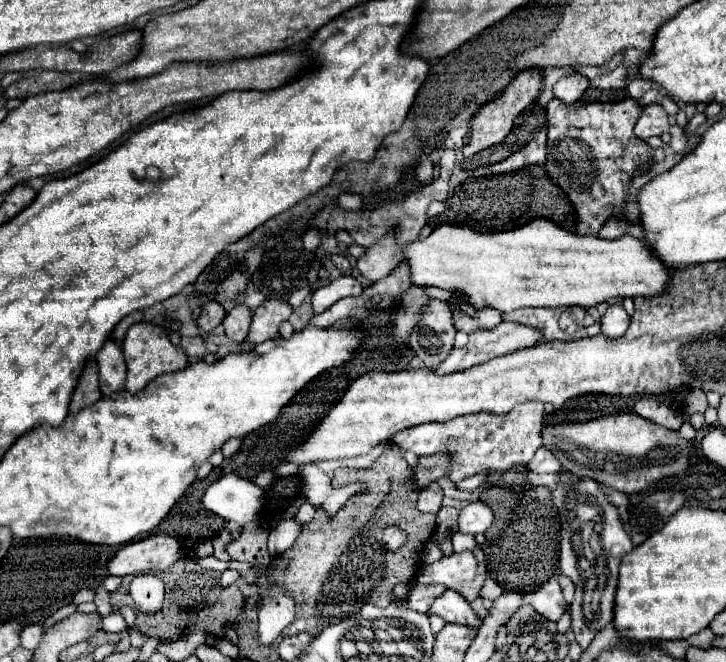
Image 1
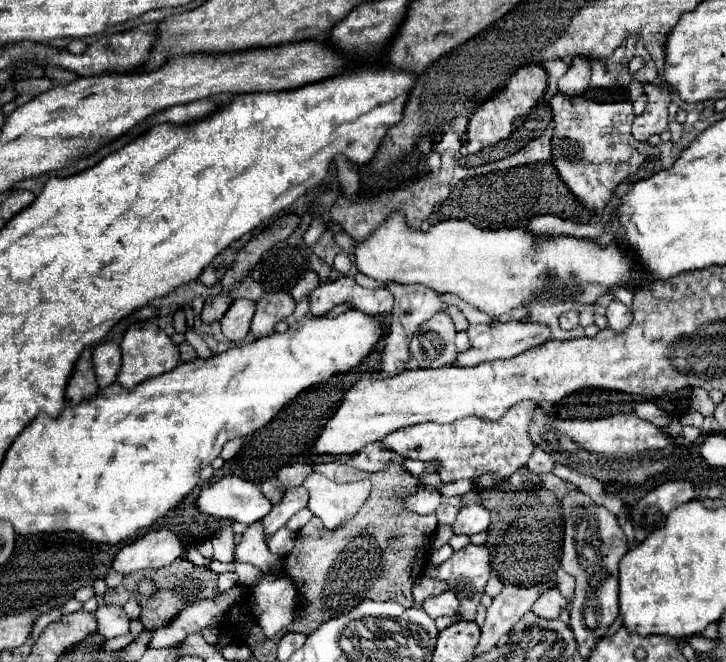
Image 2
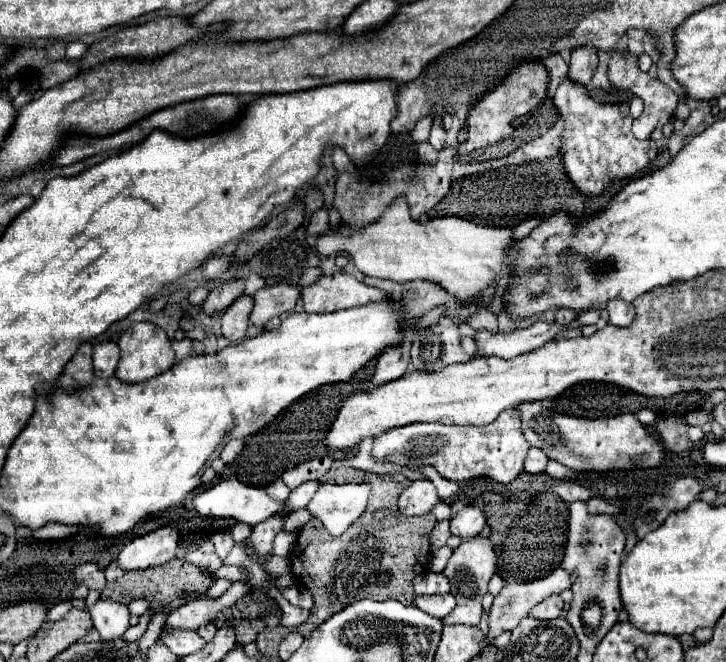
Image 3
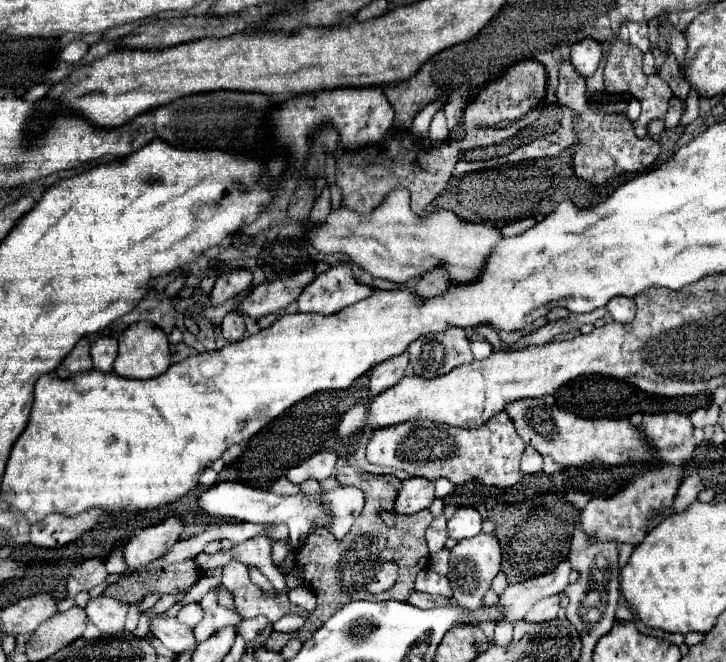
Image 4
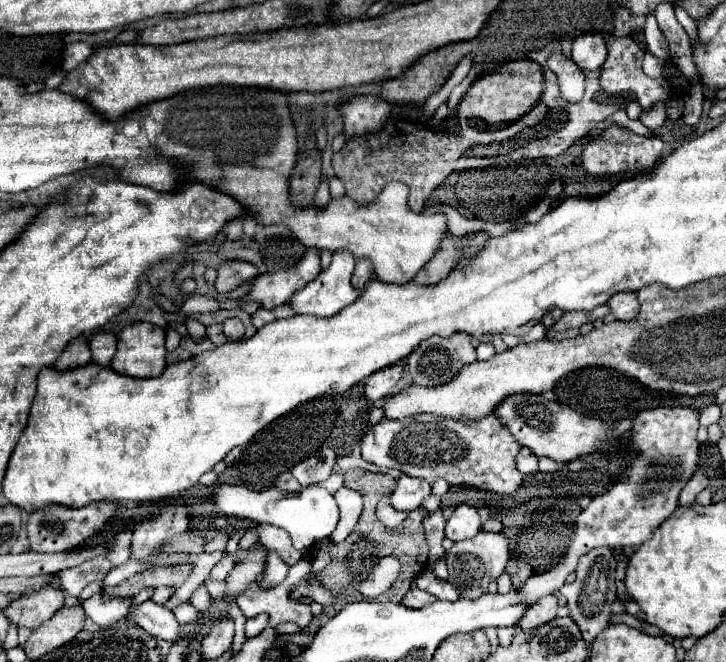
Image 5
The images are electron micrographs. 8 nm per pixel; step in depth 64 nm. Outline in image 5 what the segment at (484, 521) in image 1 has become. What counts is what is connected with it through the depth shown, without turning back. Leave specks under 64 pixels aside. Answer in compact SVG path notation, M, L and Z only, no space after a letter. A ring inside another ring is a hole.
M460 504L456 506L452 518L446 522L446 538L454 542L468 540L468 538L474 538L480 532L480 528L482 524L480 524L478 510L468 504Z

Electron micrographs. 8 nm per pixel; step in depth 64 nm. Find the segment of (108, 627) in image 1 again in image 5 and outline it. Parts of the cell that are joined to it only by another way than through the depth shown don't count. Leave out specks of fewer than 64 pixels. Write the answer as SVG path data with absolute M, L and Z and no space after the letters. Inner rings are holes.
M98 592L92 598L88 598L82 608L88 618L92 618L100 628L112 628L116 622L126 618L130 608L128 598L114 598L106 592Z

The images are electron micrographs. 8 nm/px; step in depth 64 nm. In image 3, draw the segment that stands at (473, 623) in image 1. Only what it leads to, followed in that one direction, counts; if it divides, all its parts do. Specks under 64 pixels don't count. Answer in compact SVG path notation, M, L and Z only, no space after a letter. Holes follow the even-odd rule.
M444 594L444 596L420 596L420 598L414 598L414 606L418 606L420 610L424 610L430 616L444 618L446 614L450 614L454 610L456 598L452 594Z

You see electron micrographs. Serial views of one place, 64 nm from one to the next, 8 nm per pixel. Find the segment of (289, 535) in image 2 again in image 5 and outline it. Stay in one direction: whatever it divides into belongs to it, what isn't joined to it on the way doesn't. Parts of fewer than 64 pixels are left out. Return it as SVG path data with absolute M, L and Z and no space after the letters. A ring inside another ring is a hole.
M268 552L268 568L264 574L264 580L260 582L262 588L274 588L276 584L280 584L286 574L288 574L288 564L284 564L284 560L276 554L276 552Z

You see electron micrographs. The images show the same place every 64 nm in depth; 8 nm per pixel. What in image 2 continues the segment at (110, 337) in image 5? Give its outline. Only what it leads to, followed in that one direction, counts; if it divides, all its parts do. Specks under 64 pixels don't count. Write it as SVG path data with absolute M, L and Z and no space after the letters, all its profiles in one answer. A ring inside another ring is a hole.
M102 342L94 348L94 370L100 388L116 384L116 376L122 368L122 354L116 342Z

